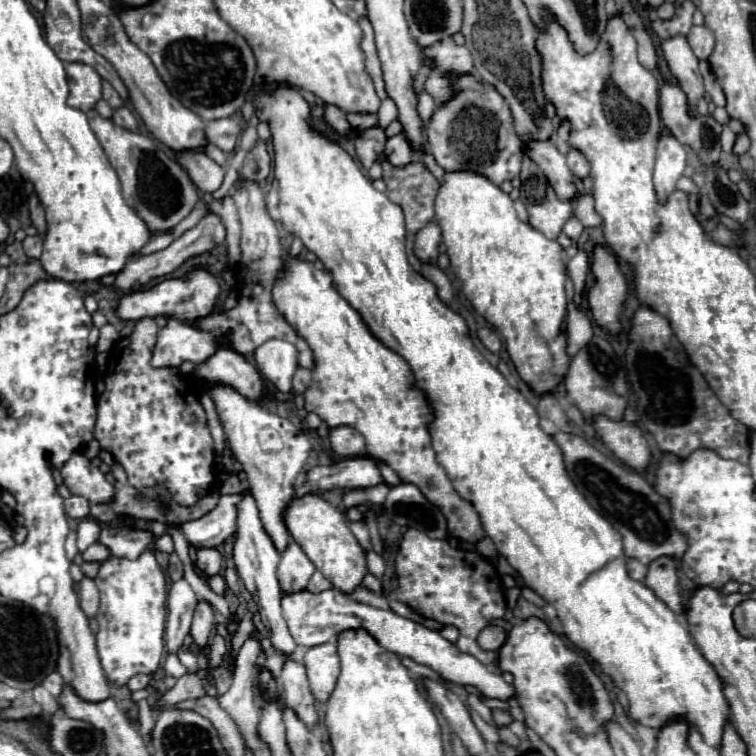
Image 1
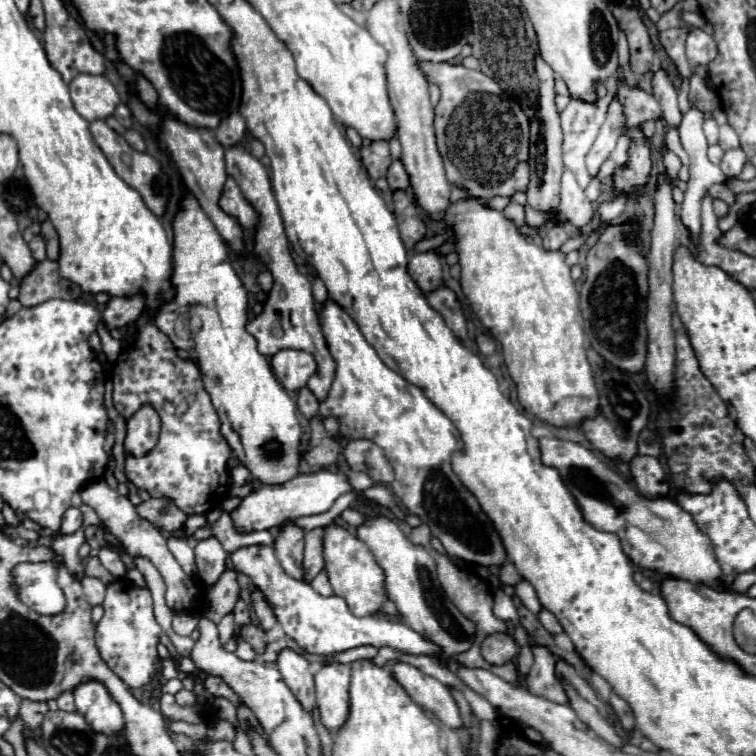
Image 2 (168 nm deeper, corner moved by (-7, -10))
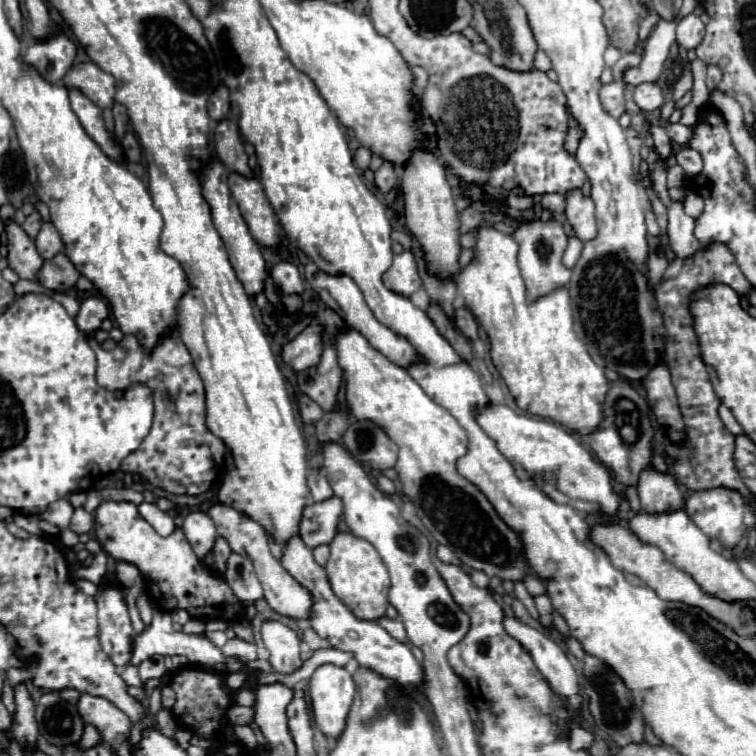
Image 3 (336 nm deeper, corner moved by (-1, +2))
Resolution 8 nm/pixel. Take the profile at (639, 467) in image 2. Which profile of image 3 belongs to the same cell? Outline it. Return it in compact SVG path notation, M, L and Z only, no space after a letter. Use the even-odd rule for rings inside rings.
M647 468L639 474L637 490L645 512L665 512L667 508L683 506L683 494L671 474Z

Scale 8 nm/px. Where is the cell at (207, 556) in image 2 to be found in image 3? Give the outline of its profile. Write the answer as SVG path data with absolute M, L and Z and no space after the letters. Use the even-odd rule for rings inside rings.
M189 512L183 522L183 532L199 560L203 560L213 550L217 532L213 520L205 512Z

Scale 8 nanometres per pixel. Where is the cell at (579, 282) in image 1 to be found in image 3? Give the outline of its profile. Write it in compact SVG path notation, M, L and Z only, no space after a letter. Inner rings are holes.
M569 238L569 246L567 246L565 254L563 254L563 264L567 268L573 268L577 264L577 260L581 256L581 248L583 248L583 242L579 238Z

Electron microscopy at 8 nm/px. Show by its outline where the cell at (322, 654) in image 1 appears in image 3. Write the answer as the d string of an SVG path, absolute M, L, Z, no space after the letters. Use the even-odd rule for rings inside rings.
M323 664L313 672L309 696L315 726L323 734L331 738L339 736L339 732L345 728L345 718L351 708L353 694L355 684L345 668L335 664Z

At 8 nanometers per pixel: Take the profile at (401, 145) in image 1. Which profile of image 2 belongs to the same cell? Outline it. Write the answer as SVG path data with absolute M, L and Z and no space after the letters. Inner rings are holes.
M399 160L389 166L387 182L389 182L391 190L407 190L409 188L409 176L407 176L407 172Z

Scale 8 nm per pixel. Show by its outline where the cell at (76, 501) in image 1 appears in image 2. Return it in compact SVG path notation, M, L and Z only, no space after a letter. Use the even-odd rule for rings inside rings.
M69 508L63 514L63 522L61 522L61 534L73 534L83 526L83 514L79 508Z

